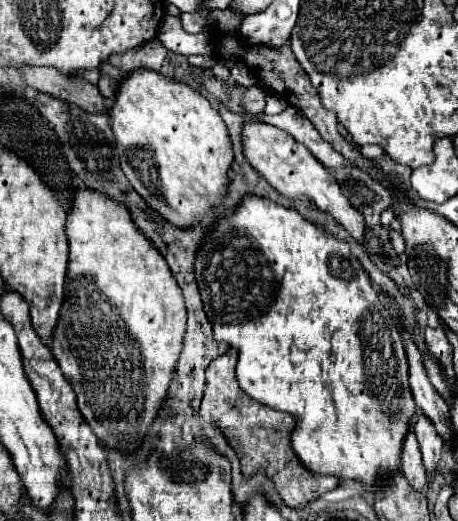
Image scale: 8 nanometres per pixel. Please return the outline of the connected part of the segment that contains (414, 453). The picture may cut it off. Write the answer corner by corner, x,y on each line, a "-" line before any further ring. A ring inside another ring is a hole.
410,425
406,437
404,437
404,445
402,445
402,459
400,459
400,471
404,473
404,477
408,479
408,483
422,491
426,487
426,471
424,471
424,463
422,463
422,455
418,449
418,441
414,435
414,429

